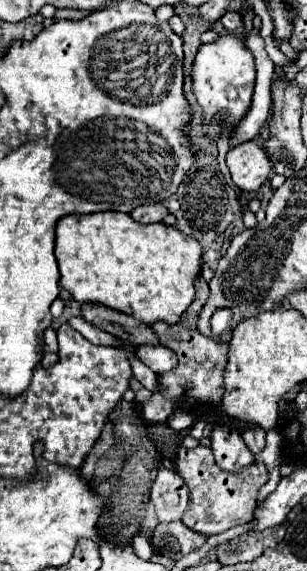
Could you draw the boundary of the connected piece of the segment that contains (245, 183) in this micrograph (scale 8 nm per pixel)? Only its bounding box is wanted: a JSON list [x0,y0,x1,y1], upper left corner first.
[226,141,272,191]

